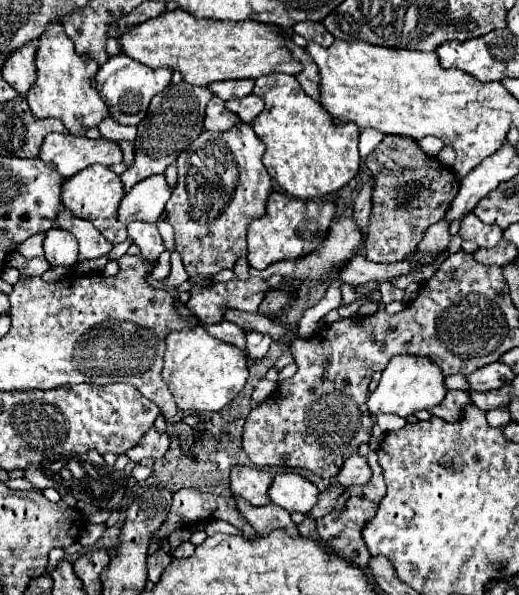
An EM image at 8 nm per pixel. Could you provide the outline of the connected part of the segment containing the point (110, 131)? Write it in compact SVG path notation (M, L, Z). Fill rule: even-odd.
M112 118L102 120L100 126L98 126L98 130L100 130L100 134L102 134L104 138L116 140L116 142L120 142L120 140L134 142L134 138L136 138L136 126L122 126L122 124L114 122Z

